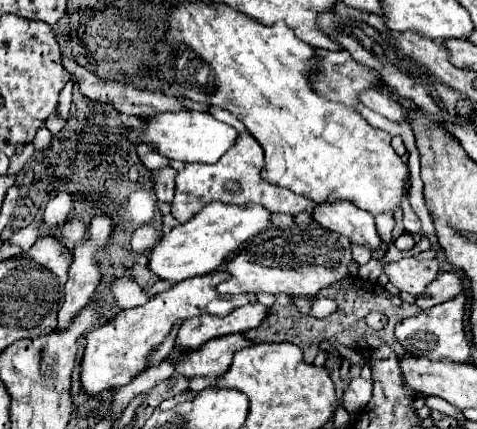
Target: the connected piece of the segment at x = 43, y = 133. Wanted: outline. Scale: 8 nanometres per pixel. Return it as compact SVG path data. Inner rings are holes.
M42 127L38 133L36 133L36 137L34 137L34 147L36 149L46 149L48 145L50 145L50 141L52 141L52 133L46 129L46 127Z

